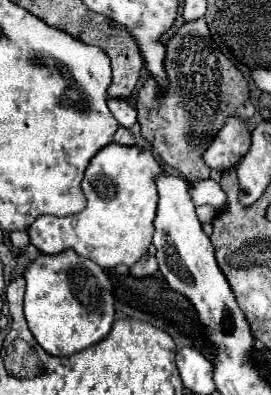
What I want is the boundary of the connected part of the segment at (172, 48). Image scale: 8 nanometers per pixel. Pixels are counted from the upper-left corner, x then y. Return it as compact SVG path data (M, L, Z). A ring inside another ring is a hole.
M203 18L185 22L167 42L165 70L169 76L169 88L165 92L157 88L153 78L147 78L139 90L137 112L141 134L153 144L159 158L167 166L175 168L187 182L193 184L209 178L211 174L201 160L201 152L211 144L213 134L221 130L221 124L233 114L249 120L255 108L249 102L249 86L245 76L211 40Z

